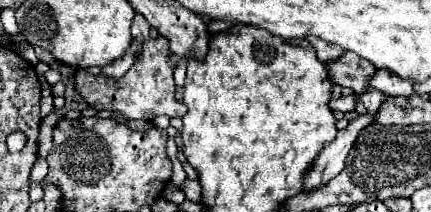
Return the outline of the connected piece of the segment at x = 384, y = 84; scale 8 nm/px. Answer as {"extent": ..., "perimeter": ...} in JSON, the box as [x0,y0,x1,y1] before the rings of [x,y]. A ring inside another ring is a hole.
{"extent":[369,70,413,96],"perimeter":[[[377,70],[371,76],[369,84],[375,90],[383,92],[385,96],[411,96],[413,94],[413,82],[411,80],[403,80],[401,76],[387,72],[387,70]]]}

